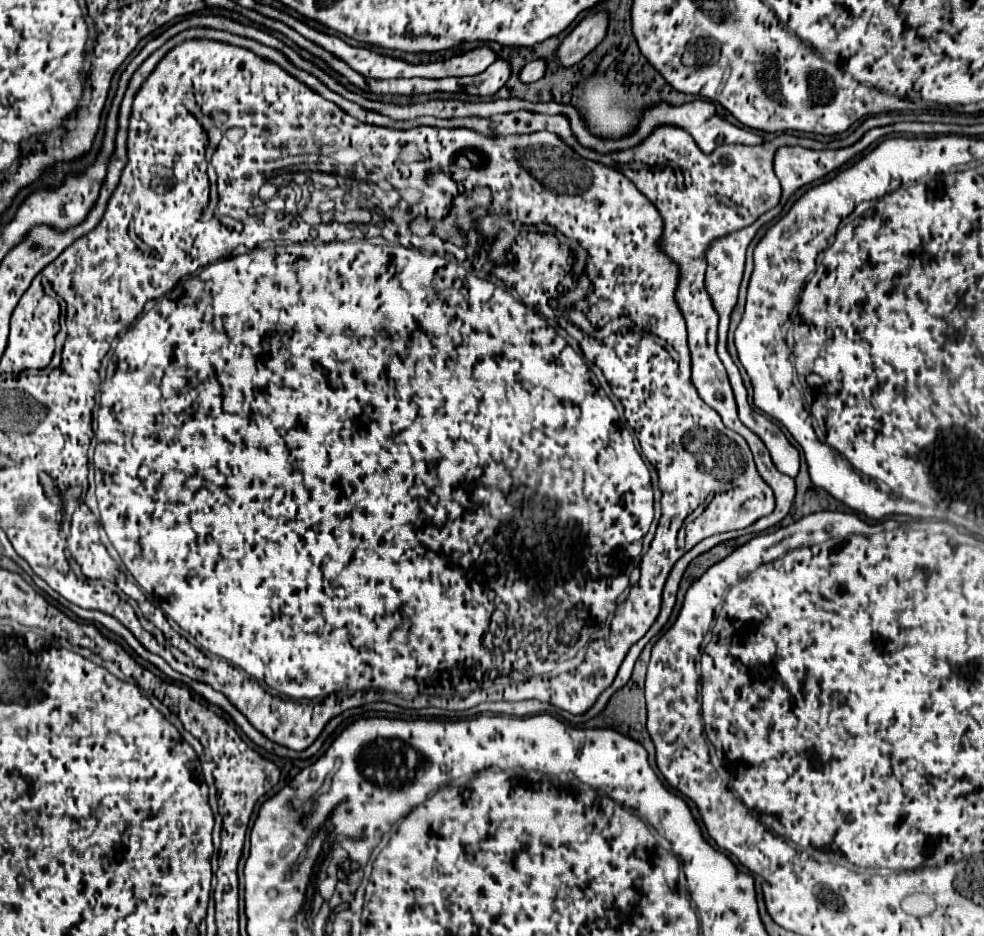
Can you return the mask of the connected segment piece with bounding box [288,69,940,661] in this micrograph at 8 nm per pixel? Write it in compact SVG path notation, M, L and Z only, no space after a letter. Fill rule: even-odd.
M304 69L288 71L288 73L294 75L296 79L300 79L302 83L308 83L308 87L312 87L324 99L334 101L346 113L354 115L356 119L360 119L364 123L372 123L372 125L386 125L386 127L398 127L398 129L410 129L418 125L446 128L470 127L470 129L478 129L480 133L484 131L486 135L534 133L534 131L548 129L548 131L560 135L578 155L582 155L586 159L592 159L592 161L598 161L598 163L606 163L608 167L616 167L622 175L626 175L640 189L640 193L644 197L650 199L650 203L662 215L664 229L662 229L662 239L658 241L658 247L668 259L678 263L676 303L678 303L678 309L682 311L682 315L686 319L686 327L688 327L688 347L690 347L690 359L692 359L692 383L694 383L698 395L702 397L702 401L706 405L710 405L722 417L724 425L730 427L732 431L740 433L750 443L758 473L772 487L772 491L776 495L776 509L770 515L766 515L764 519L758 519L754 525L750 525L742 531L730 531L730 533L722 533L722 535L714 535L710 539L704 539L702 543L694 545L686 555L682 555L678 559L678 563L672 567L672 571L668 575L664 595L662 595L662 609L660 609L658 619L654 621L650 631L626 655L628 661L634 661L640 655L642 647L666 625L666 621L672 613L672 607L676 603L678 583L682 579L684 569L688 567L688 563L694 557L698 557L700 553L712 549L718 543L724 543L728 539L734 539L734 537L740 537L740 535L746 535L746 533L762 533L768 527L776 525L778 521L782 521L790 513L790 507L794 503L794 493L796 493L794 479L788 477L788 475L778 473L774 463L770 463L770 453L766 451L766 445L762 443L762 439L758 439L756 435L752 435L752 431L746 431L746 427L742 427L742 423L738 423L738 411L734 411L734 393L732 393L732 387L728 383L726 369L724 369L722 361L716 355L718 313L712 305L710 295L706 293L706 283L704 283L704 279L706 279L704 275L706 275L706 267L708 267L706 251L708 251L710 243L752 225L760 215L764 215L766 211L770 211L772 207L778 205L778 201L780 201L780 181L776 179L776 175L772 171L772 157L774 157L774 151L778 147L782 147L782 145L802 145L802 147L808 147L808 149L838 149L838 147L846 147L846 145L858 141L870 127L890 125L890 123L896 123L896 121L938 121L940 113L930 113L930 115L928 113L888 113L888 115L869 116L846 139L816 141L816 139L808 139L808 137L796 137L796 135L790 135L790 133L782 133L776 139L772 139L768 143L762 143L762 145L754 145L754 147L736 145L736 143L734 145L722 145L722 147L718 147L718 151L712 151L710 155L704 155L702 151L698 151L698 145L694 143L694 139L690 139L690 135L686 135L686 131L682 127L660 125L660 127L652 129L652 133L638 147L614 151L612 155L602 155L598 151L590 151L590 147L582 147L574 139L574 133L570 131L570 121L566 119L566 115L544 115L544 113L530 113L530 111L512 111L512 113L502 113L502 115L492 115L492 117L474 116L448 120L424 116L410 121L390 121L390 118L386 115L372 111L368 112L366 109L362 109L360 105L356 105L354 101L348 101L342 95L330 91L328 87L322 87L320 79L316 79L314 75L310 75Z

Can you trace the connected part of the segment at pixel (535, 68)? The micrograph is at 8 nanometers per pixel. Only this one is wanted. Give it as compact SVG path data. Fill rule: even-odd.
M534 59L534 61L530 61L530 63L526 63L526 67L522 69L522 73L520 73L520 79L524 81L524 83L532 83L532 81L538 81L538 79L542 79L544 77L544 73L546 73L546 59Z

